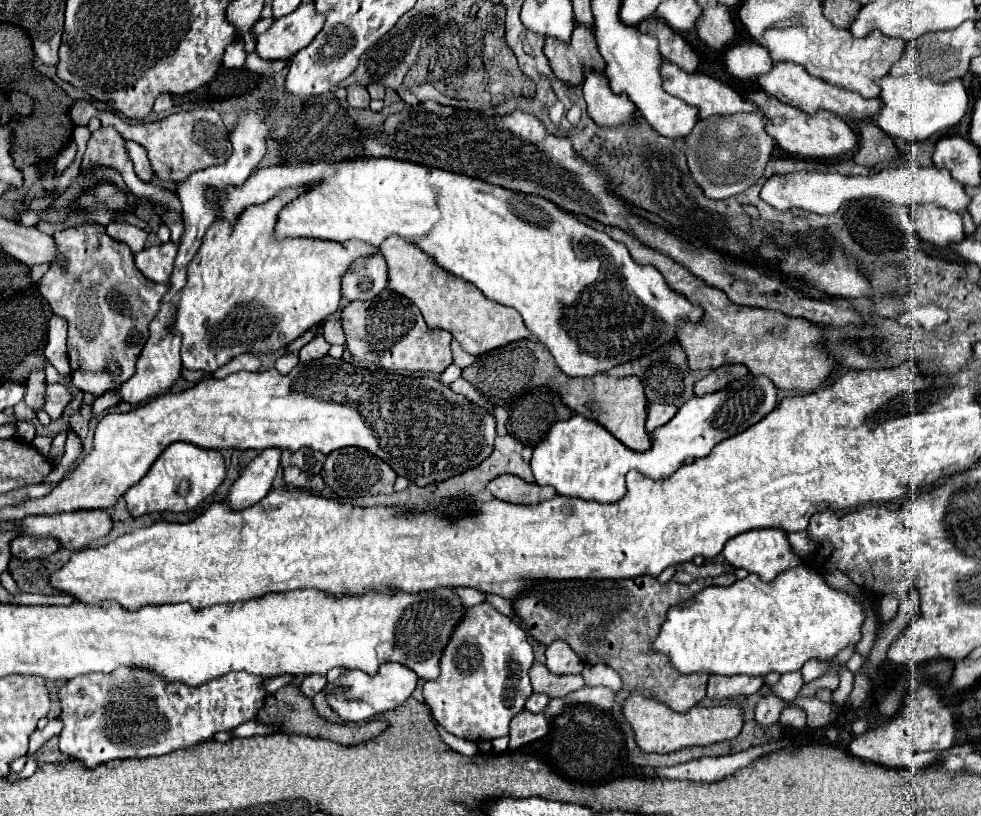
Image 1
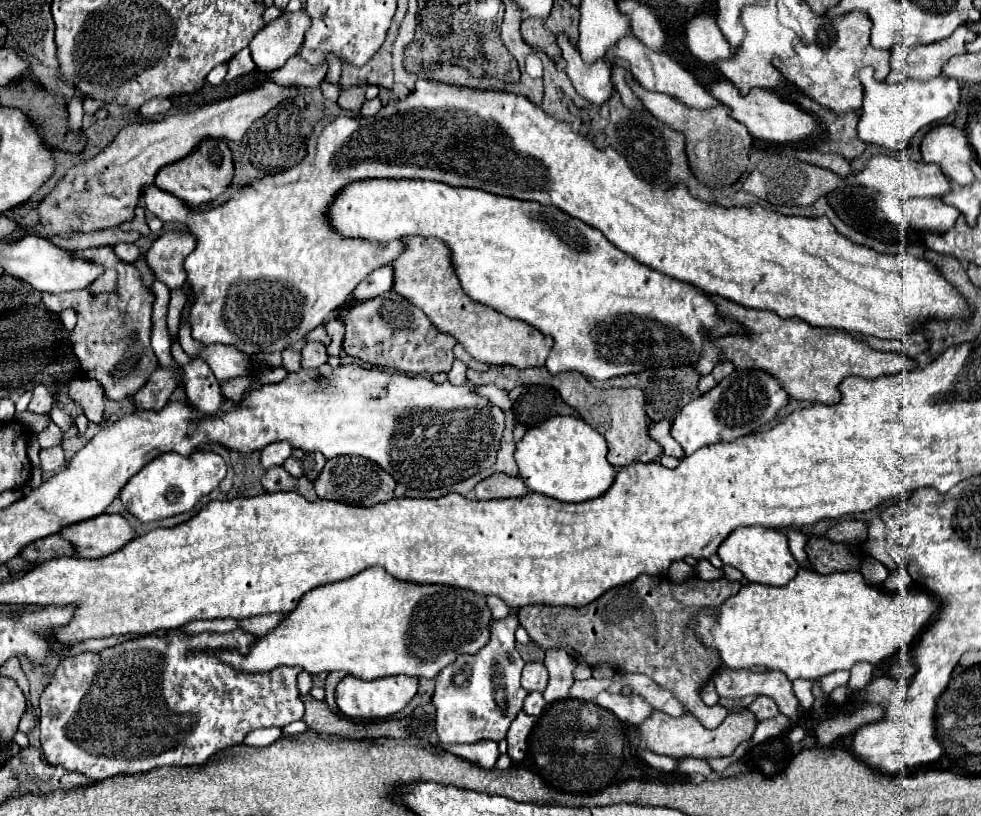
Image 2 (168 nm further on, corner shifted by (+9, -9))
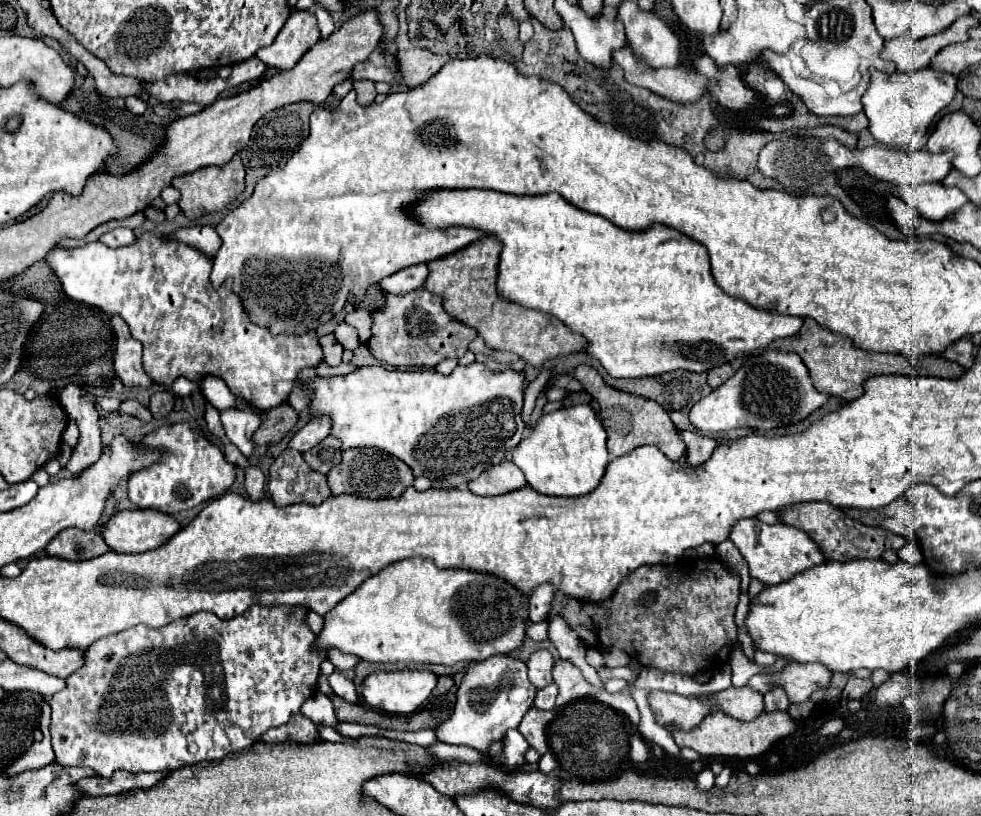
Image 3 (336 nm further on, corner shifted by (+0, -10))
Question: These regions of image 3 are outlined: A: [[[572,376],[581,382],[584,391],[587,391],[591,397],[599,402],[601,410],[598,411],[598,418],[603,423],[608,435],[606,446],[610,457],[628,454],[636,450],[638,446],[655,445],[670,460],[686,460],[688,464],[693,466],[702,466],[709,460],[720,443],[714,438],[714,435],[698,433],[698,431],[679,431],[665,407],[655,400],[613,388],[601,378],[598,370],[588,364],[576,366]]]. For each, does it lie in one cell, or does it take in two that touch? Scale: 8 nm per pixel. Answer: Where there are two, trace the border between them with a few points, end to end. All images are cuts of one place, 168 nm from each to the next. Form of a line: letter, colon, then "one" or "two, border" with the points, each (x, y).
A: two, border (680, 431), (681, 439), (685, 445), (685, 459)

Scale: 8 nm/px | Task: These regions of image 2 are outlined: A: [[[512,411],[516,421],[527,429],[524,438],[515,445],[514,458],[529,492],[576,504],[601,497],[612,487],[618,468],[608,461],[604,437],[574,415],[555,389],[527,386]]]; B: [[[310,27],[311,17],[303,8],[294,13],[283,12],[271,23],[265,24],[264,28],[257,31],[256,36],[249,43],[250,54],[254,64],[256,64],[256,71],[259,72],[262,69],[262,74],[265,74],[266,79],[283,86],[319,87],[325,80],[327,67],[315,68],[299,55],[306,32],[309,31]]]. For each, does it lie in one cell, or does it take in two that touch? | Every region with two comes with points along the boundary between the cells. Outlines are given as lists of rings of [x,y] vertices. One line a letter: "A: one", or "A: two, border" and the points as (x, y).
A: two, border (573, 415), (549, 416), (527, 430)
B: two, border (298, 54), (294, 54), (274, 70), (264, 73)

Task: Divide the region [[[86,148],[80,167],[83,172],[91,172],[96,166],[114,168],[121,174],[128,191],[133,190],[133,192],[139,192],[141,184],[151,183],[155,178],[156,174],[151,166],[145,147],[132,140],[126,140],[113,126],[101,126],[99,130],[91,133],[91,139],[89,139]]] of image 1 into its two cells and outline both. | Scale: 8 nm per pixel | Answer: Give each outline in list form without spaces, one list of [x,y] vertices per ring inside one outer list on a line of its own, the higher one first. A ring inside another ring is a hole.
[[[101,126],[91,133],[81,162],[81,171],[91,172],[96,166],[114,168],[121,174],[128,191],[139,192],[145,184],[134,172],[133,163],[127,153],[126,139],[113,126]]]
[[[126,140],[127,153],[134,166],[134,172],[143,182],[151,183],[155,178],[155,172],[149,161],[148,152],[141,144],[132,140]]]

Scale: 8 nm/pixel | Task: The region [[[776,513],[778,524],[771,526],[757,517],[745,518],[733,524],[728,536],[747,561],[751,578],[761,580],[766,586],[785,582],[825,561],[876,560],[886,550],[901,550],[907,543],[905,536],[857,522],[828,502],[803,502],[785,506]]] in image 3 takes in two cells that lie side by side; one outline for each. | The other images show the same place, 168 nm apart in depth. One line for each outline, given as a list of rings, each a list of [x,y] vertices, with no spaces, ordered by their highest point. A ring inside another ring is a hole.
[[[803,502],[798,505],[785,506],[778,510],[780,524],[787,524],[799,530],[804,530],[813,537],[820,546],[826,561],[846,562],[856,559],[876,560],[882,558],[886,550],[901,550],[907,543],[905,536],[883,530],[879,526],[870,526],[848,518],[843,509],[836,509],[828,502]]]
[[[757,517],[745,518],[735,522],[729,531],[728,539],[745,558],[749,565],[752,579],[761,580],[766,586],[780,584],[804,572],[807,568],[818,566],[825,562],[825,556],[817,542],[808,532],[799,530],[787,524],[770,524],[760,522]]]

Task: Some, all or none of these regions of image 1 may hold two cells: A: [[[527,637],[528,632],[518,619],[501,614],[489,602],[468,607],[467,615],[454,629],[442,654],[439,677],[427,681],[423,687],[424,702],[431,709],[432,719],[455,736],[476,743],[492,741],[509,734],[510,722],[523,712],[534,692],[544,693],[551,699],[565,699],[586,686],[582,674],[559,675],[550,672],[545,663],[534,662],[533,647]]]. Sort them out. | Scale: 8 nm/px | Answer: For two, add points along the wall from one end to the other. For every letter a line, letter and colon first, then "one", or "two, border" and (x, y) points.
A: two, border (534, 662), (528, 671), (529, 681), (534, 691)

